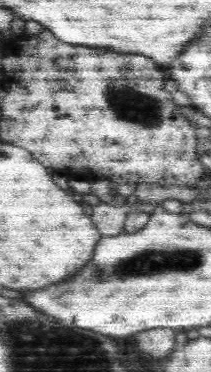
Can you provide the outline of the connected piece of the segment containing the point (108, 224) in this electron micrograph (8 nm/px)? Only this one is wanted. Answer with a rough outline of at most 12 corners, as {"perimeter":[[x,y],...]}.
{"perimeter":[[104,202],[87,209],[100,236],[122,233],[124,216],[134,209]]}

